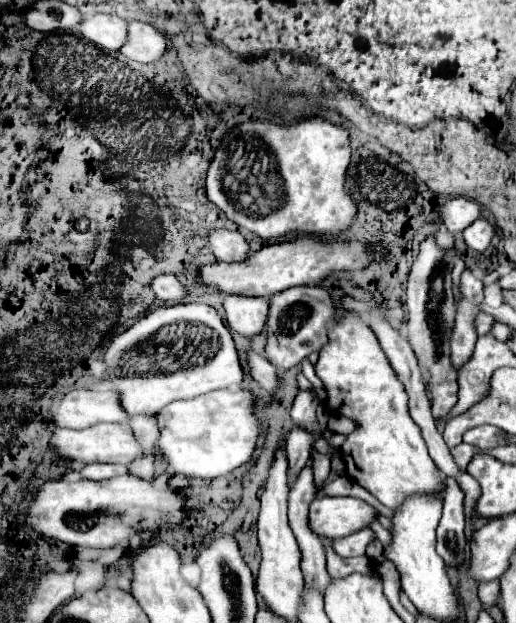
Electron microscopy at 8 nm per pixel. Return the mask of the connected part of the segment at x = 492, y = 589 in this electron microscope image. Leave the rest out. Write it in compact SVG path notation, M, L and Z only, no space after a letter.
M492 580L492 582L484 582L478 586L478 596L480 596L480 602L486 604L486 606L496 606L498 604L498 598L500 598L500 582L498 580Z

